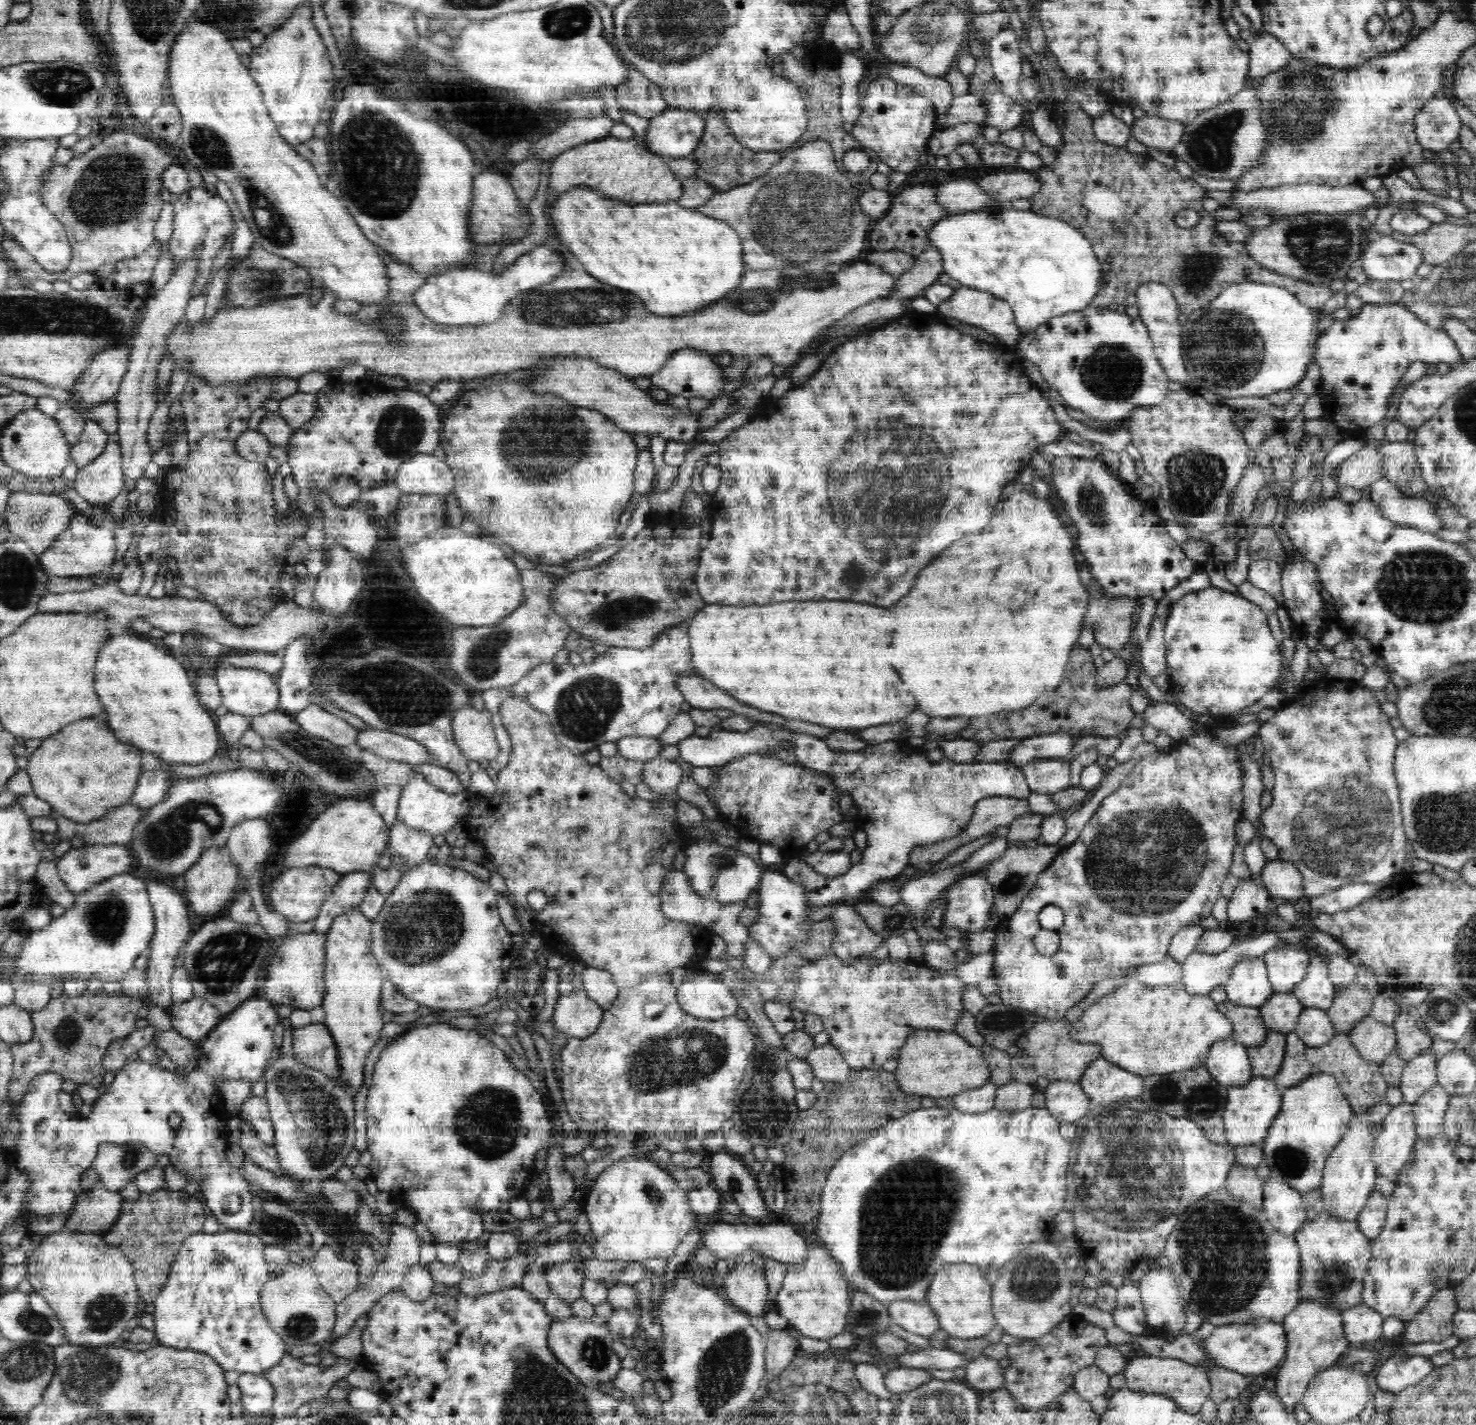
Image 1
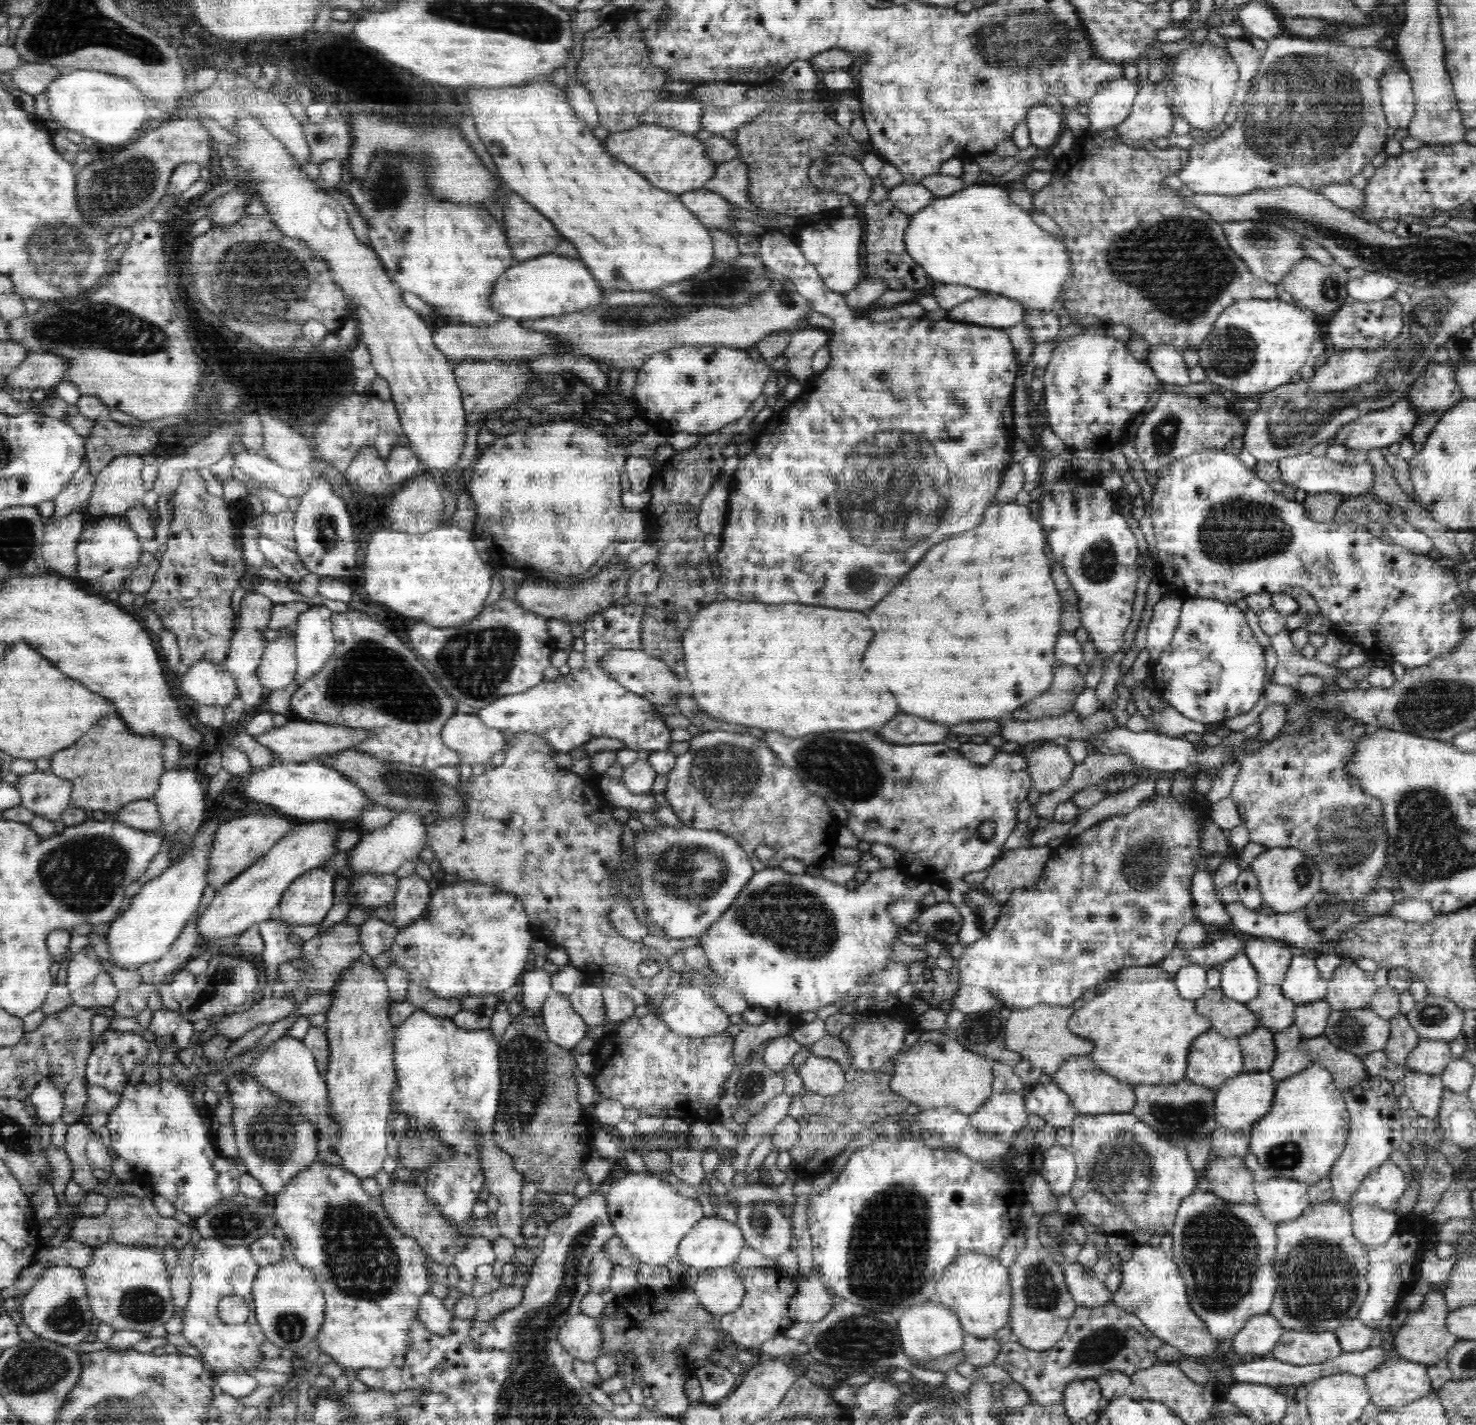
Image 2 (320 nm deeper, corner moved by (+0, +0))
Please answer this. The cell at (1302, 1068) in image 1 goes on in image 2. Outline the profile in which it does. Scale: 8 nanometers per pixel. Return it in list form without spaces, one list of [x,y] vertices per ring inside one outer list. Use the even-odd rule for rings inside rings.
[[[1295,1025],[1283,1031],[1274,1031],[1276,1056],[1269,1073],[1276,1084],[1297,1075],[1312,1063],[1309,1056],[1300,1049],[1303,1039],[1300,1028]]]

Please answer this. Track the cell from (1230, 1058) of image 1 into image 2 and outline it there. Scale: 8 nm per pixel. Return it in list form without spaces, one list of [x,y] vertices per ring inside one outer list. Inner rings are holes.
[[[1211,1029],[1193,1040],[1185,1078],[1206,1089],[1216,1089],[1229,1077],[1245,1072],[1239,1039],[1221,1036]]]

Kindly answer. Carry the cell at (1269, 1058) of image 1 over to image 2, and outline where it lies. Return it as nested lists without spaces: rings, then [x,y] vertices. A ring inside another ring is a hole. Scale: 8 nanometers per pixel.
[[[1257,1027],[1248,1036],[1239,1038],[1246,1073],[1269,1071],[1276,1056],[1274,1030]]]

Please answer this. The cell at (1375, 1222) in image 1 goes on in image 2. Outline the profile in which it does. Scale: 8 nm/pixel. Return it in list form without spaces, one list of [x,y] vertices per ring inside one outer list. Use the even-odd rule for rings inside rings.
[[[1358,1204],[1350,1211],[1354,1237],[1366,1246],[1367,1252],[1380,1244],[1386,1244],[1398,1231],[1400,1220],[1394,1209]]]

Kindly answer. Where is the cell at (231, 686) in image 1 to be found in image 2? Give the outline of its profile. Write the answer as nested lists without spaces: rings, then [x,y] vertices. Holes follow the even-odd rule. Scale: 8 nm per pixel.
[[[202,661],[183,668],[179,694],[200,705],[225,707],[239,695],[236,680],[221,663]]]

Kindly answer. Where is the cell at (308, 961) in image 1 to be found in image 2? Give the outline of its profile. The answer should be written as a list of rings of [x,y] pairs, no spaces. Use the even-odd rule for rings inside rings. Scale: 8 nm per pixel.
[[[343,921],[334,924],[324,933],[317,934],[308,942],[304,942],[304,958],[312,966],[304,972],[304,984],[310,988],[310,992],[331,992],[338,976],[363,956],[362,943],[360,942],[360,926]]]

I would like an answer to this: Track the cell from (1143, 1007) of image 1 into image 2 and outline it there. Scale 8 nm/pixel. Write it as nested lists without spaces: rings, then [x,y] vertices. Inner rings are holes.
[[[1158,978],[1148,979],[1146,982],[1136,984],[1118,984],[1114,988],[1108,988],[1106,992],[1098,994],[1090,1002],[1086,1002],[1082,1008],[1074,1012],[1070,1018],[1068,1029],[1082,1039],[1094,1043],[1091,1057],[1093,1061],[1106,1073],[1115,1076],[1123,1083],[1137,1084],[1174,1084],[1185,1078],[1189,1050],[1193,1046],[1193,1040],[1198,1039],[1204,1032],[1212,1029],[1212,1022],[1197,1013],[1197,1005],[1194,1000],[1185,1000],[1178,996],[1174,988],[1174,980]]]

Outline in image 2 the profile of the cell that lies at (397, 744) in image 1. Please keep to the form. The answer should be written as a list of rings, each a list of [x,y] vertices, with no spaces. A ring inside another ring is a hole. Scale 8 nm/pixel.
[[[290,720],[283,727],[275,727],[266,734],[259,734],[255,739],[266,748],[269,748],[276,757],[276,761],[306,763],[318,761],[319,757],[327,756],[353,746],[361,744],[364,739],[371,736],[371,730],[361,728],[346,728],[337,724],[322,724],[321,722],[304,722]]]

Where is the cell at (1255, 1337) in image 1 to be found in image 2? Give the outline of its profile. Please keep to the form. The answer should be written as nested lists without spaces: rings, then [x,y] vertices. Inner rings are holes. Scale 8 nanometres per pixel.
[[[1269,1312],[1257,1314],[1251,1316],[1227,1344],[1238,1354],[1263,1358],[1278,1348],[1278,1340],[1284,1331],[1278,1319]]]

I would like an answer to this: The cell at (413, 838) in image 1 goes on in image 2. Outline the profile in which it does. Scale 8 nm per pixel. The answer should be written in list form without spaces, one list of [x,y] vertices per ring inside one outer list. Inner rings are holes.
[[[416,874],[398,880],[395,896],[395,919],[391,922],[398,930],[411,921],[418,920],[427,910],[430,902],[428,881]]]

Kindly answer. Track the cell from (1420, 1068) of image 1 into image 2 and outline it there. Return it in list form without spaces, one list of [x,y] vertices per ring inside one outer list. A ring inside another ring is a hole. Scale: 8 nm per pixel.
[[[1422,1039],[1408,1055],[1406,1064],[1412,1071],[1440,1075],[1453,1058],[1448,1041]]]

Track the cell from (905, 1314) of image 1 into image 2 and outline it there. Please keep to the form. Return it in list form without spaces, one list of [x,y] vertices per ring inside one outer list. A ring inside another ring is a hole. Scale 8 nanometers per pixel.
[[[935,1299],[904,1310],[897,1319],[897,1323],[903,1353],[914,1365],[916,1362],[926,1362],[926,1360],[935,1360],[940,1356],[946,1356],[950,1352],[961,1350],[964,1346],[965,1332],[958,1315]]]

